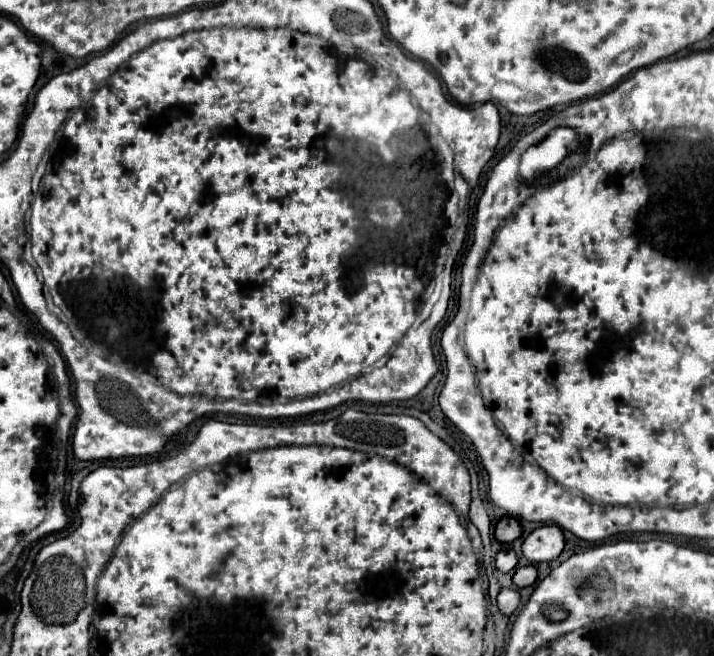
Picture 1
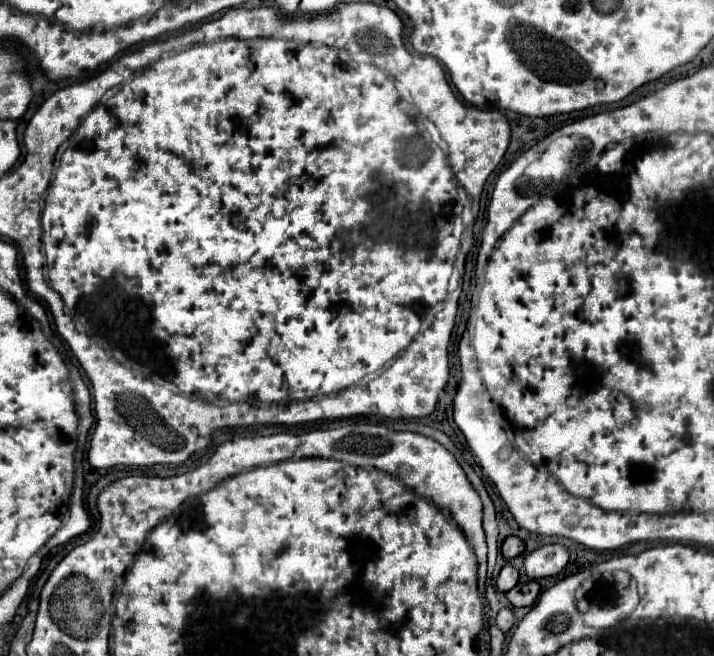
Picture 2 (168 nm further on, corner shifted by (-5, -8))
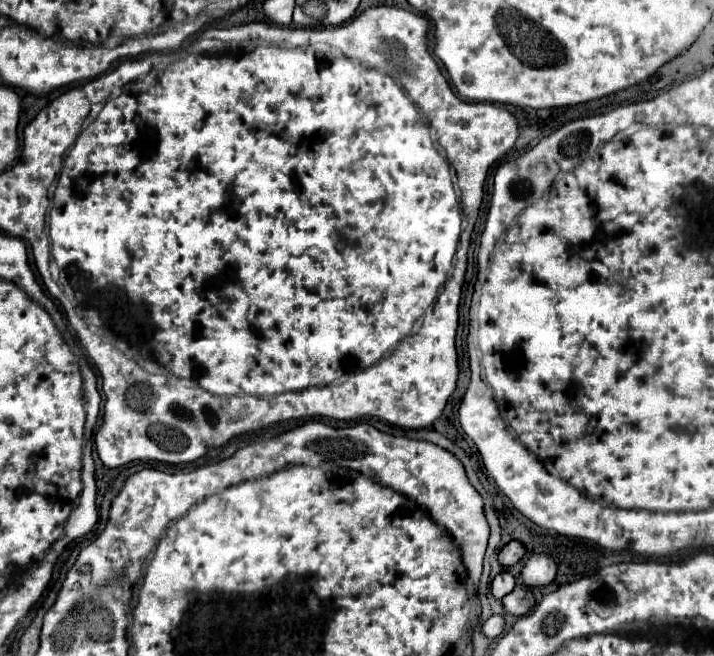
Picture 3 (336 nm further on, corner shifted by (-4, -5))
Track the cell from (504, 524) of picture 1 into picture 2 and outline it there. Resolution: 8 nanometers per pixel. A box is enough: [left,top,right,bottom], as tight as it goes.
[502,537,524,559]

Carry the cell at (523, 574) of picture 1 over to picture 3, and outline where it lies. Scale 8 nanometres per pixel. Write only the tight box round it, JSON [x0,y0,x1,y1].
[503,586,535,616]

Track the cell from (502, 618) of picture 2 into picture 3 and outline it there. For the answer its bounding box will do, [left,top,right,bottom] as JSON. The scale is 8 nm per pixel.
[483,614,505,640]

